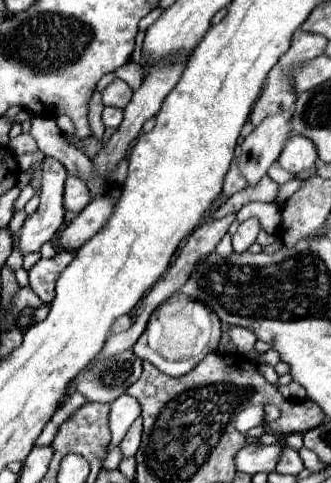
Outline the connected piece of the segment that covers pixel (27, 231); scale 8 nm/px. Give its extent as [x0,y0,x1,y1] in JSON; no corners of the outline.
[19,157,67,253]

